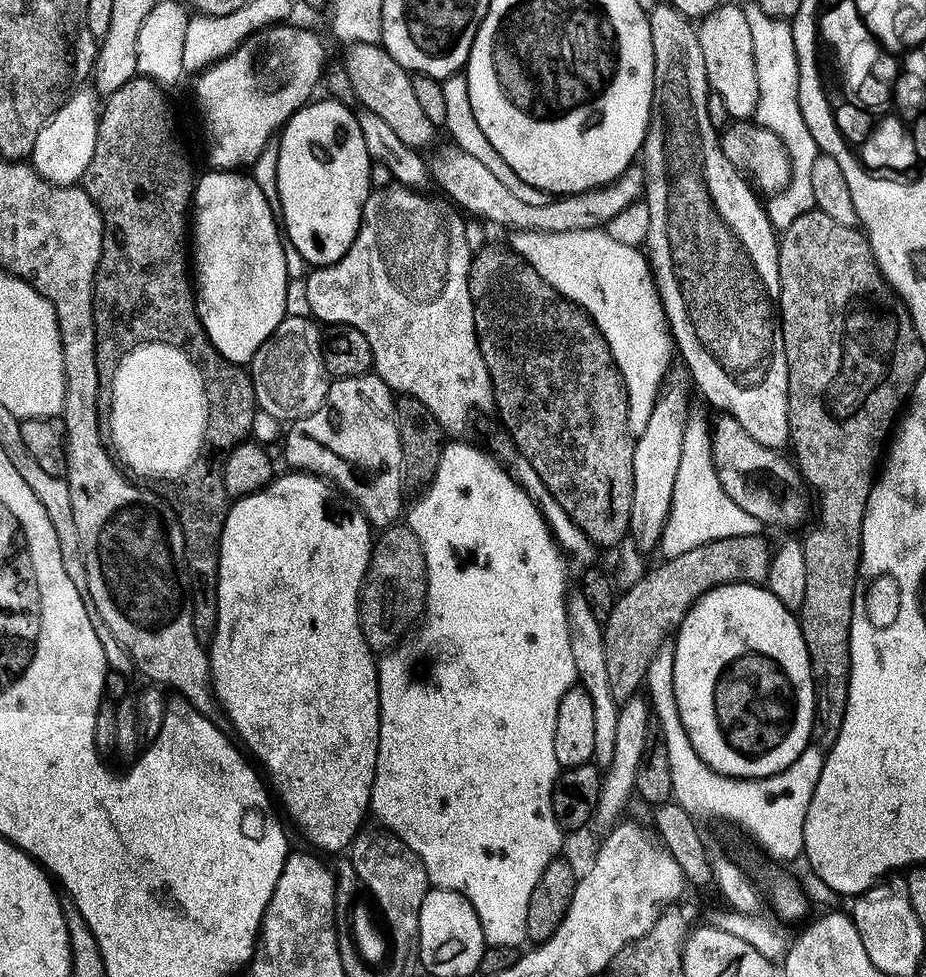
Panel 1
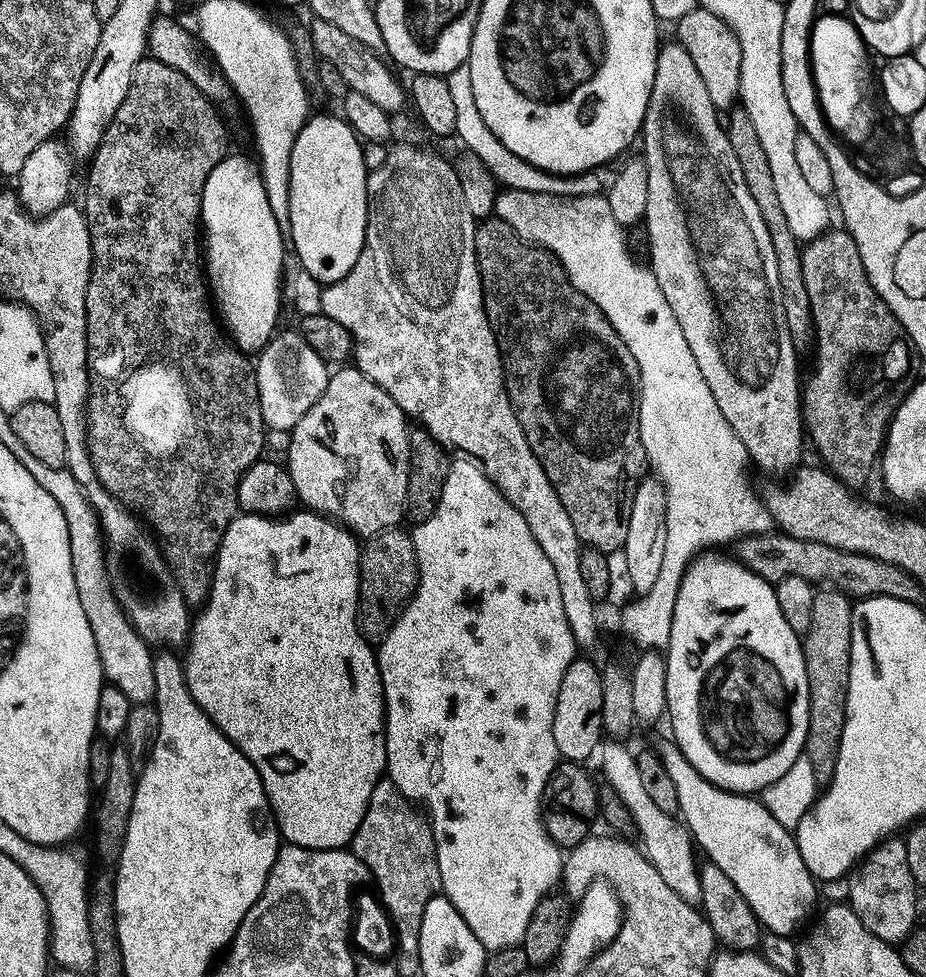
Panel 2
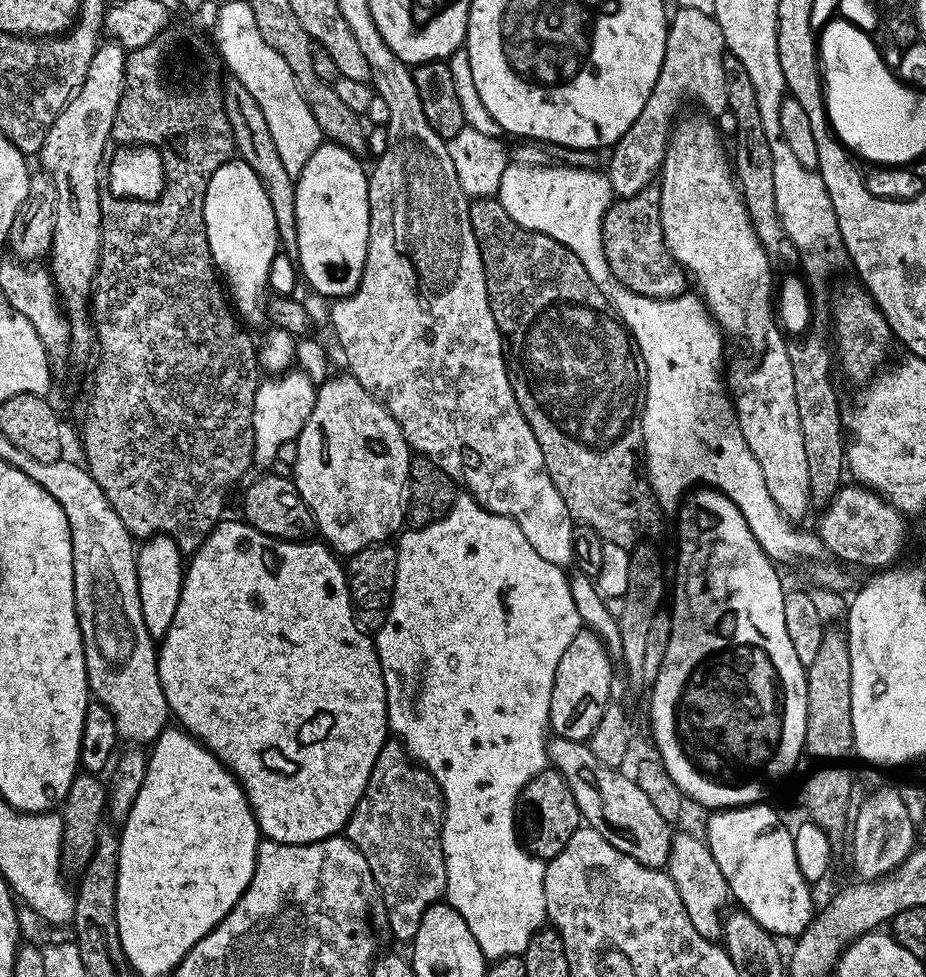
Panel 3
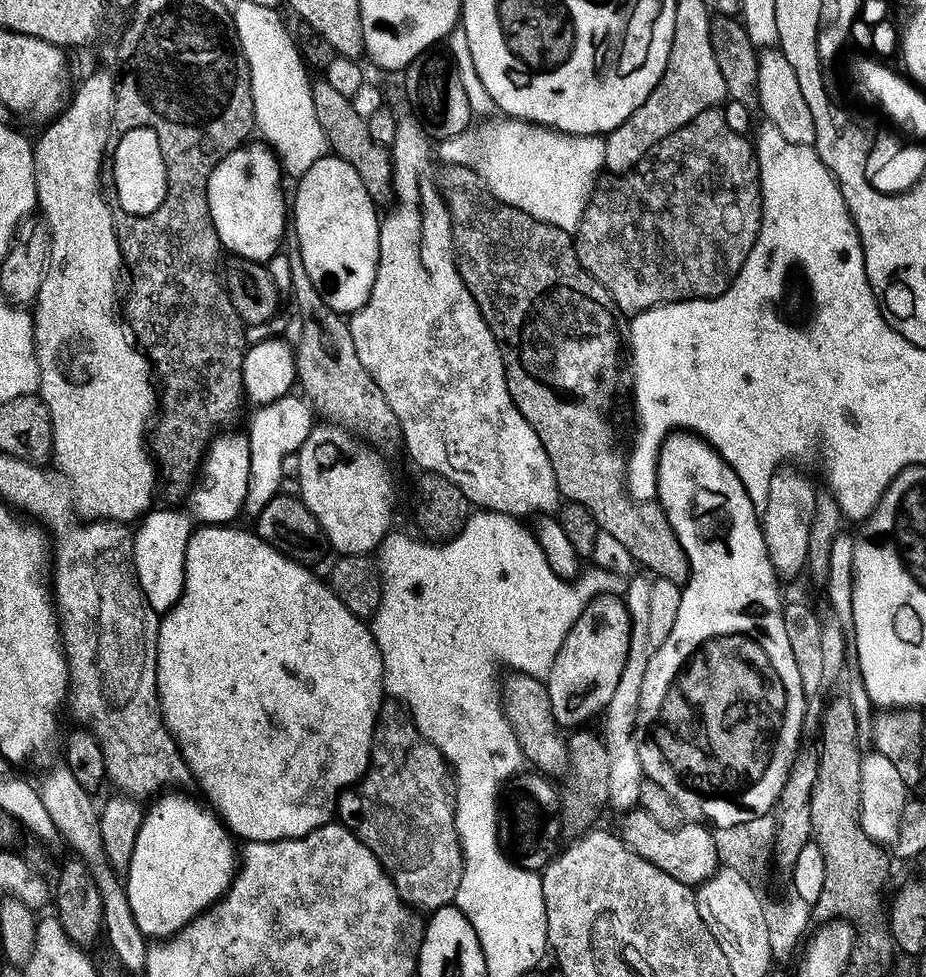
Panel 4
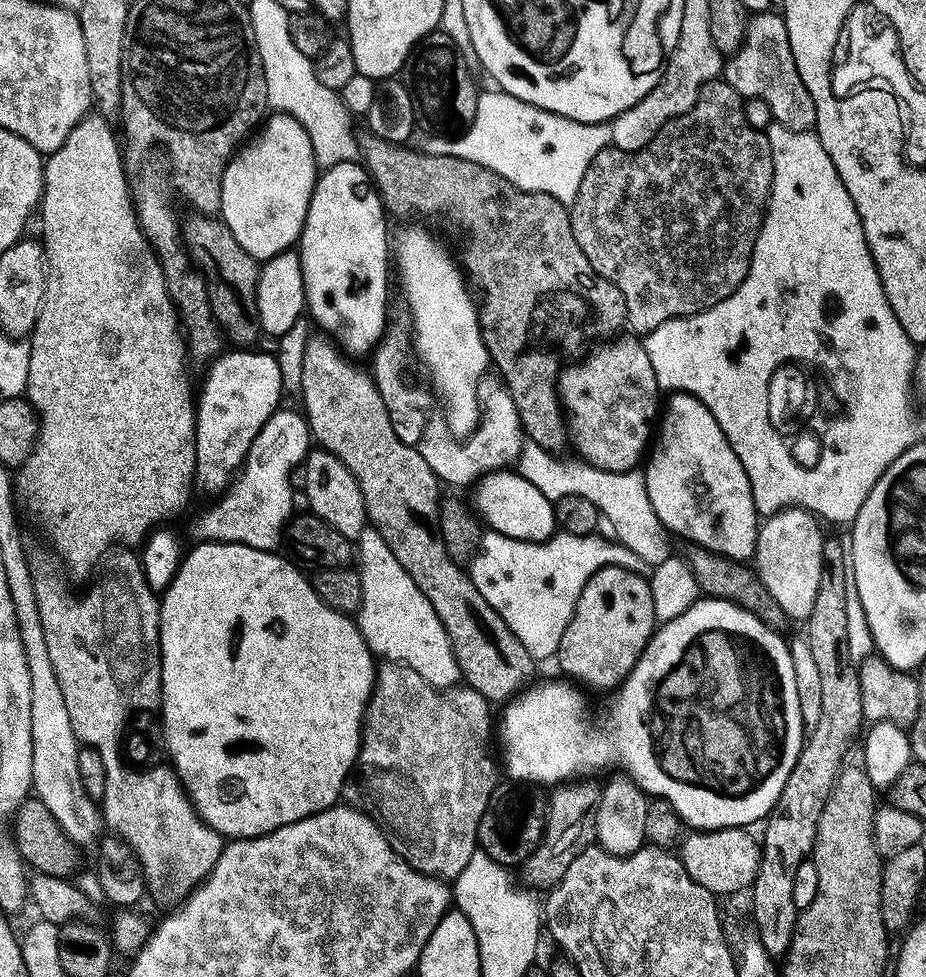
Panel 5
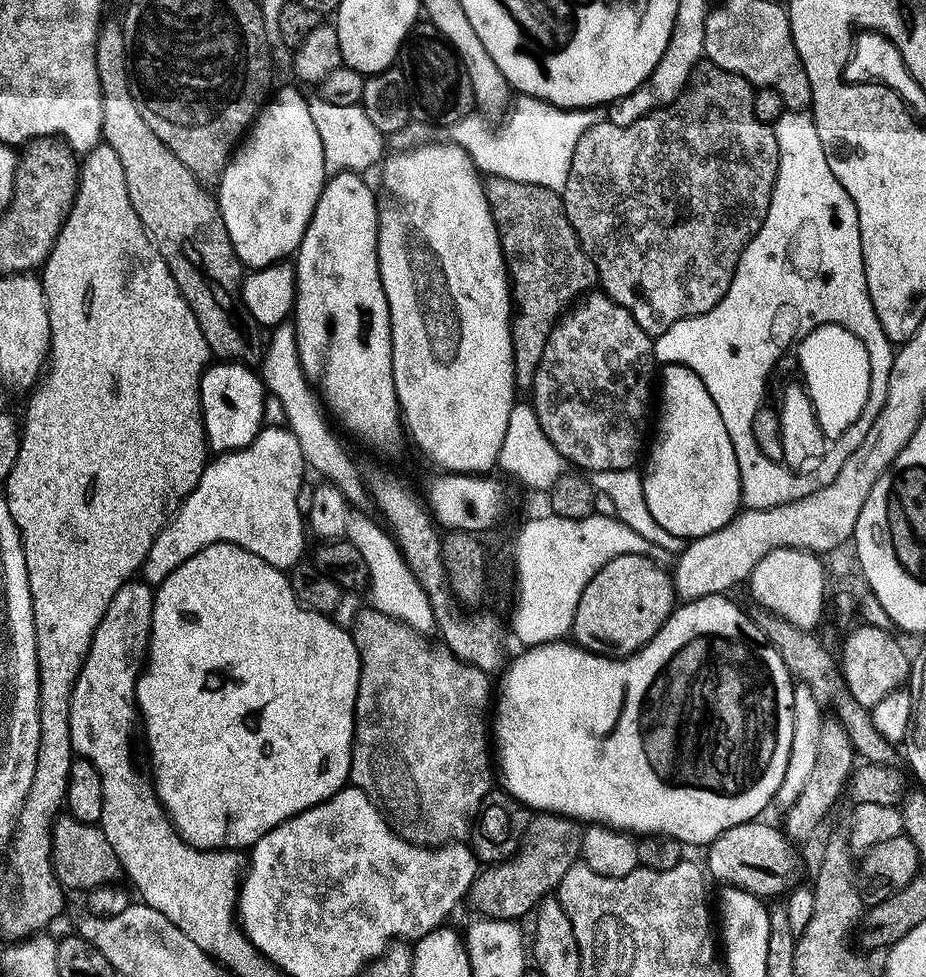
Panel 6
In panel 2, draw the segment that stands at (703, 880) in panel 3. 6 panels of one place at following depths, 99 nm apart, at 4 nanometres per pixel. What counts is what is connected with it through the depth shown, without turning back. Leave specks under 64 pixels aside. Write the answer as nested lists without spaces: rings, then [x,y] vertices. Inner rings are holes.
[[[608,742],[599,749],[598,757],[600,756],[600,764],[604,767],[604,776],[608,779],[609,786],[616,791],[613,792],[615,799],[624,805],[632,817],[635,835],[640,835],[639,847],[654,866],[654,870],[662,874],[662,882],[666,882],[666,886],[670,886],[670,890],[674,890],[674,894],[678,894],[678,898],[682,898],[686,903],[699,905],[700,869],[698,861],[696,862],[698,852],[694,847],[692,834],[673,813],[661,810],[654,803],[654,798],[650,798],[645,773],[640,773],[635,758],[628,753],[628,746],[624,742]]]

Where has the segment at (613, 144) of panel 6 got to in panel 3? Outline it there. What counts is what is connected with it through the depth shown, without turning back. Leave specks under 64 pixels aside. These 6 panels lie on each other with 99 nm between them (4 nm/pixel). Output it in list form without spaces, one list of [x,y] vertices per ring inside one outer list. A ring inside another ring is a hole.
[[[659,187],[643,188],[638,194],[617,199],[608,207],[607,214],[602,222],[602,242],[608,268],[612,276],[634,294],[642,294],[651,300],[675,300],[677,296],[685,295],[690,280],[676,259],[668,252],[664,241],[664,231],[660,221],[660,190]]]

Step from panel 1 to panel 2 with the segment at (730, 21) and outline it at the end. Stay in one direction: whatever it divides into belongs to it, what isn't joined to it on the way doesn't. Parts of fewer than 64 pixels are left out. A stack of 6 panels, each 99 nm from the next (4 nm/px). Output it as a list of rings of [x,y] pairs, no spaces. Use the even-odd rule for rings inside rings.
[[[699,6],[681,20],[675,21],[674,28],[676,28],[675,39],[684,47],[686,54],[690,54],[694,66],[698,66],[698,74],[702,74],[702,82],[706,82],[710,102],[714,102],[717,109],[731,109],[737,103],[736,95],[742,91],[740,83],[742,46],[734,30],[718,14]]]

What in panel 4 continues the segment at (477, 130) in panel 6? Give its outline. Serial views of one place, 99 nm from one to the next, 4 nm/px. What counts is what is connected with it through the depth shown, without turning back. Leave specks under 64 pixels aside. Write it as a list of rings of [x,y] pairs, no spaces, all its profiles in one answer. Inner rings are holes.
[[[499,119],[494,121],[484,134],[482,132],[484,183],[502,202],[530,214],[536,220],[558,226],[566,233],[575,233],[588,205],[588,199],[601,179],[600,172],[605,171],[604,140],[599,136],[572,136],[568,132],[557,132],[555,128],[545,128],[542,124],[529,124],[527,120]]]

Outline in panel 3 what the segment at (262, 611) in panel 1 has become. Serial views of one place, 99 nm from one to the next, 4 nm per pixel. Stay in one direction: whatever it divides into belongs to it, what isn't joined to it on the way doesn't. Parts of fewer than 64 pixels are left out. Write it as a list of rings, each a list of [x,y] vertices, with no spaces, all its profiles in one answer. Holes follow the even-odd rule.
[[[243,519],[227,520],[216,525],[216,529],[191,553],[187,561],[181,600],[156,657],[162,690],[166,694],[169,713],[181,720],[177,721],[184,731],[205,744],[236,775],[244,787],[261,833],[279,844],[313,844],[341,835],[347,829],[354,806],[358,806],[366,790],[366,782],[370,782],[374,762],[385,740],[389,739],[386,682],[382,678],[382,666],[373,637],[360,627],[356,619],[348,593],[348,574],[337,553],[323,542],[275,540],[254,530]]]

